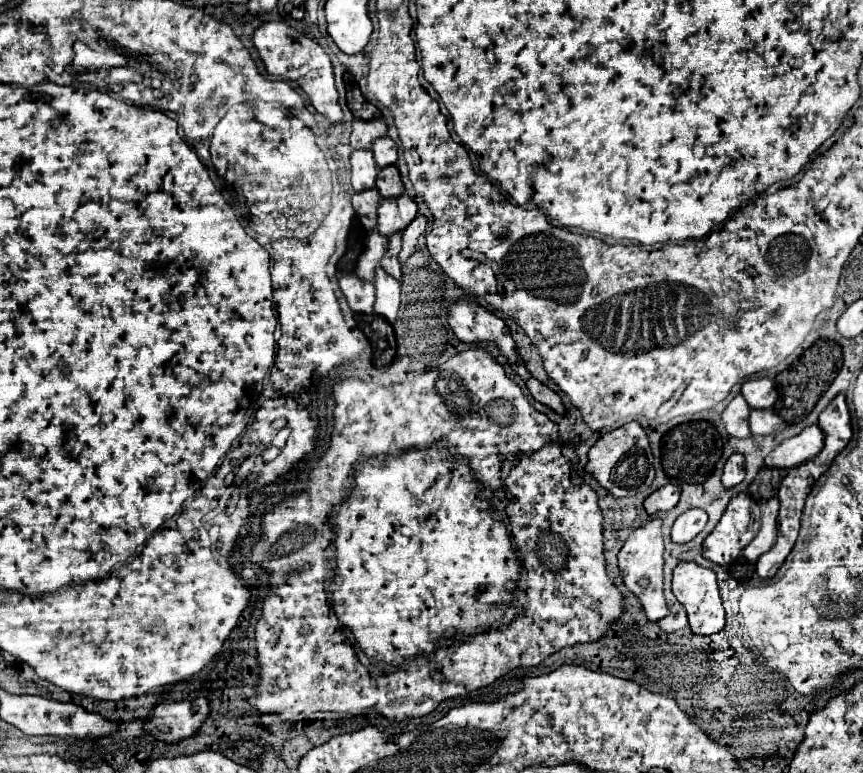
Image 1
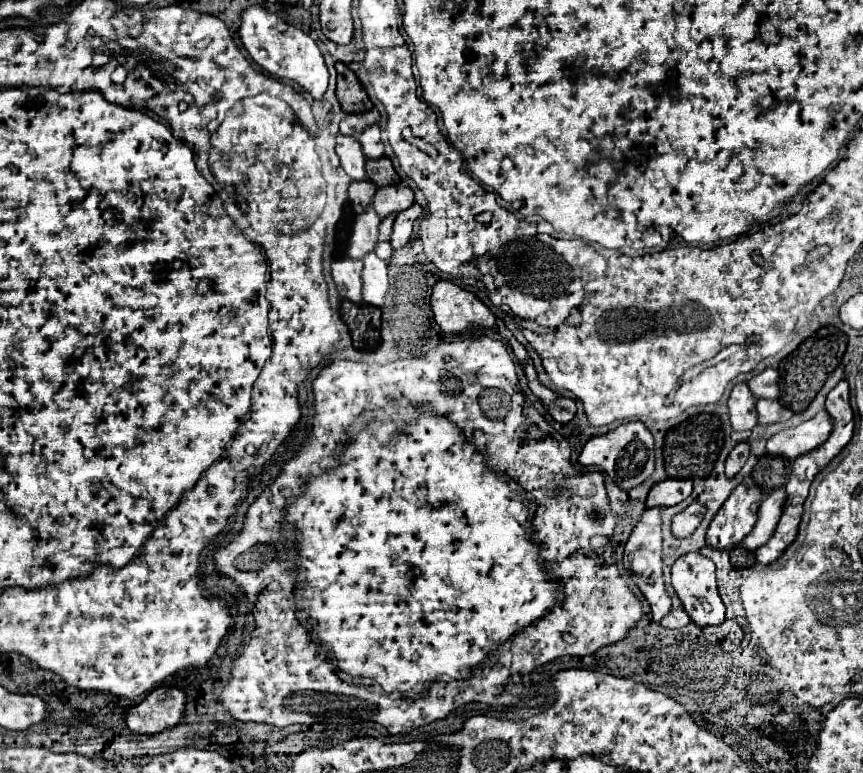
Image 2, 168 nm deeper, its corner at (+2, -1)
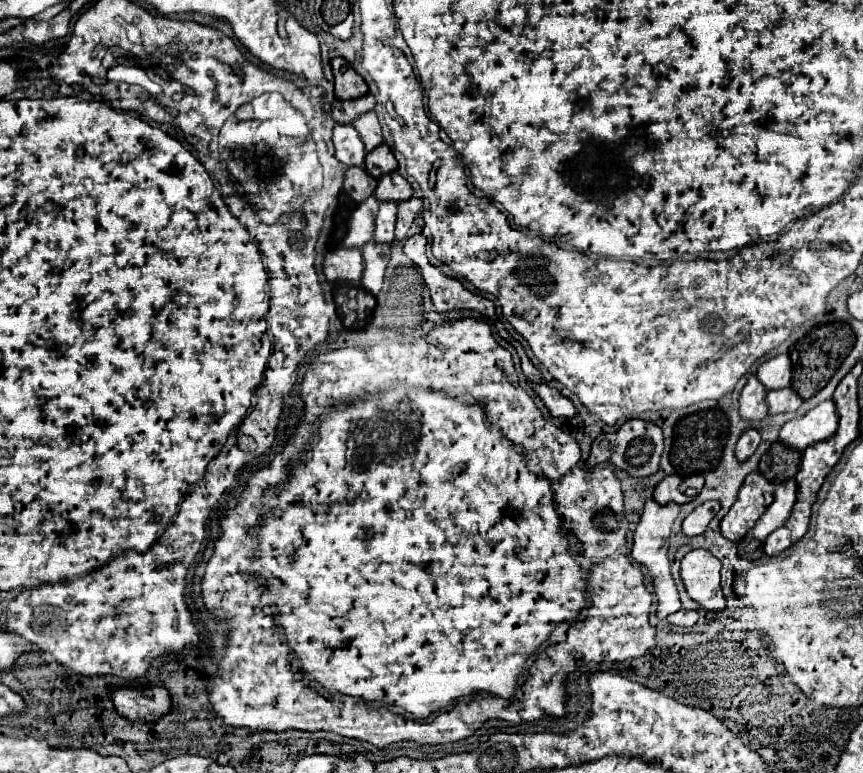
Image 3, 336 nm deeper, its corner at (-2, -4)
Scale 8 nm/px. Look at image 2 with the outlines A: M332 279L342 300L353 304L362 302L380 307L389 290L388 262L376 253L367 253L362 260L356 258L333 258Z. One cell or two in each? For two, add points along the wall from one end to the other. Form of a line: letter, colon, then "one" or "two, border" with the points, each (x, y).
A: two, border (362, 260), (363, 265), (360, 275), (362, 301)

